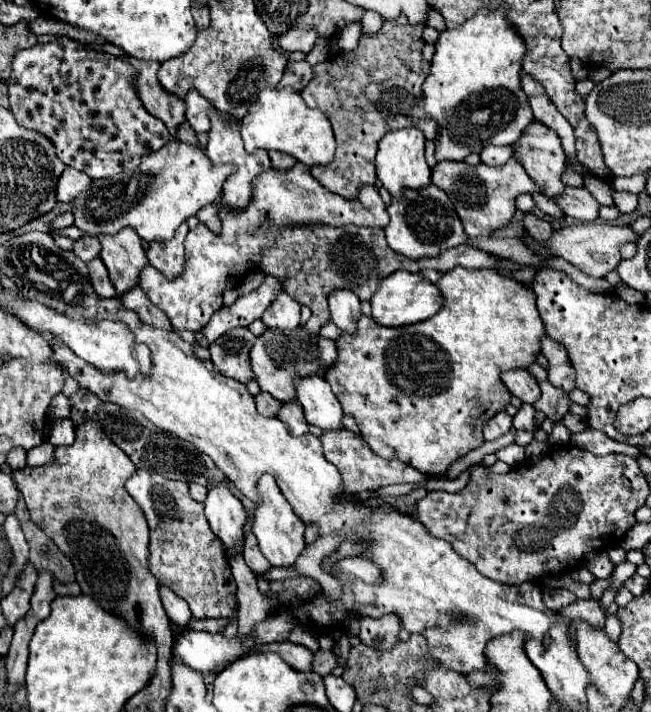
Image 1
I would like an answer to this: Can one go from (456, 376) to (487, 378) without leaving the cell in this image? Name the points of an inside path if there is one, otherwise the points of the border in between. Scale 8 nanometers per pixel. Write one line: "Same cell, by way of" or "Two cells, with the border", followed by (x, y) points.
Same cell, by way of (471, 374)

